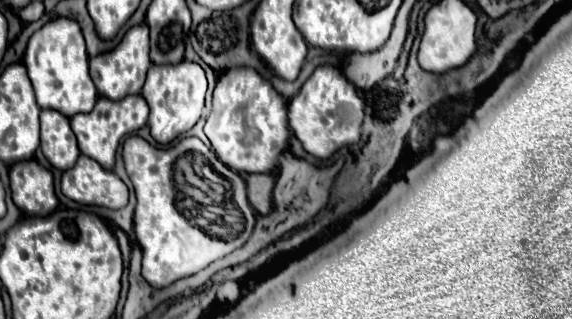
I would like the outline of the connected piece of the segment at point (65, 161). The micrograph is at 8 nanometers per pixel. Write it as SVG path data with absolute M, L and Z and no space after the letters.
M56 110L40 112L40 142L46 160L62 172L70 170L80 156L70 120Z

